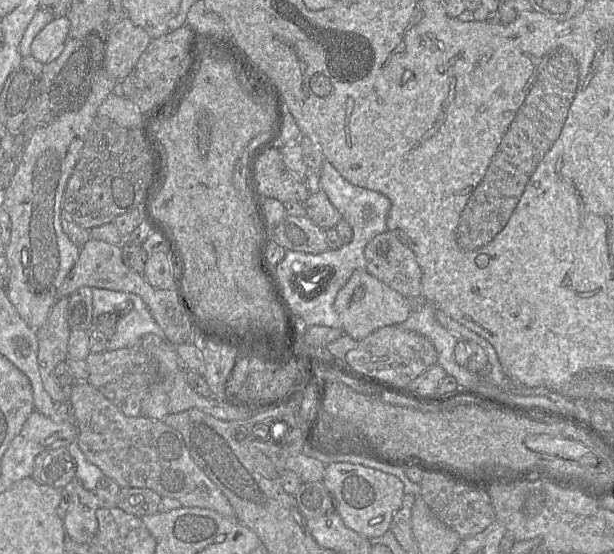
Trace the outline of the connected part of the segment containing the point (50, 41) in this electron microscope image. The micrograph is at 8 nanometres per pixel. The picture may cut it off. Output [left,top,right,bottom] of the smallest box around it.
[32,16,69,64]

